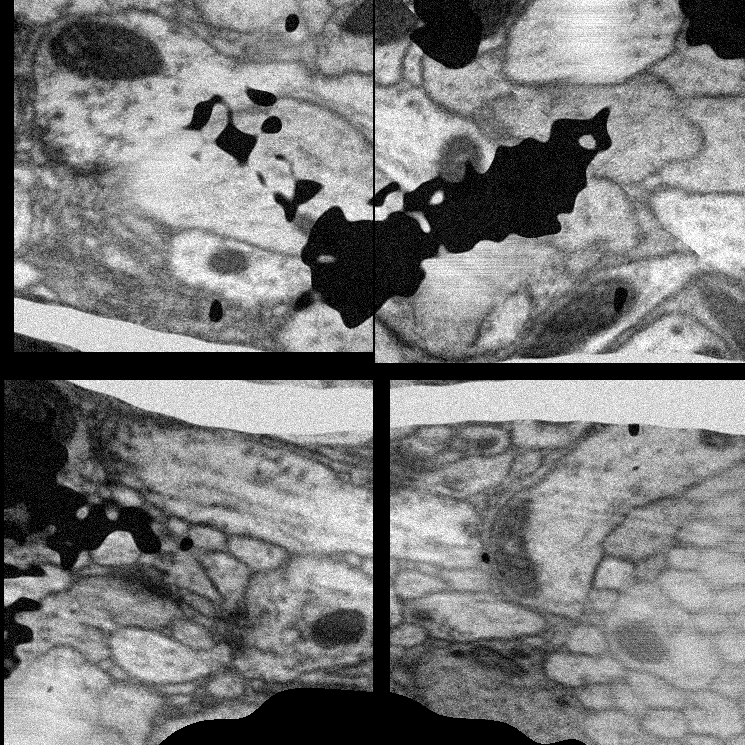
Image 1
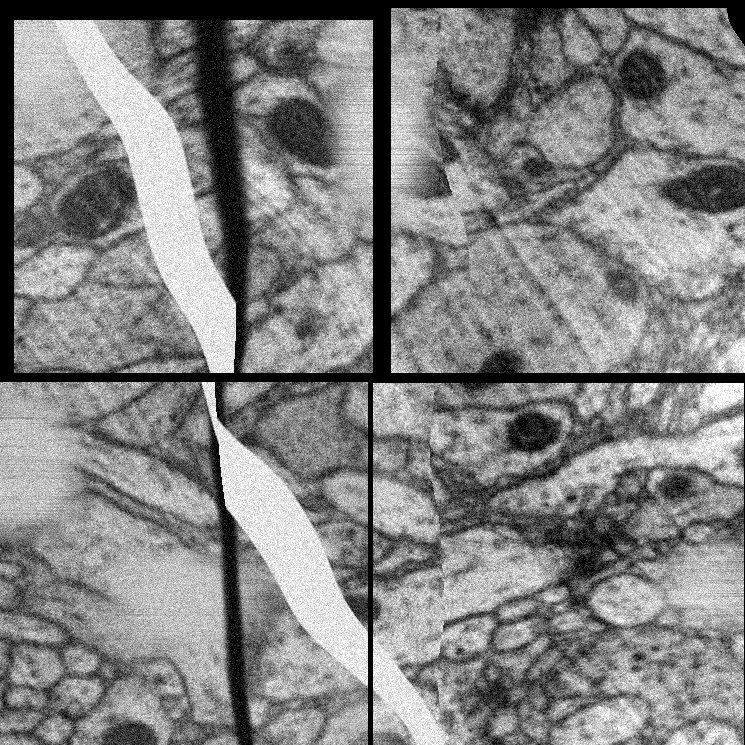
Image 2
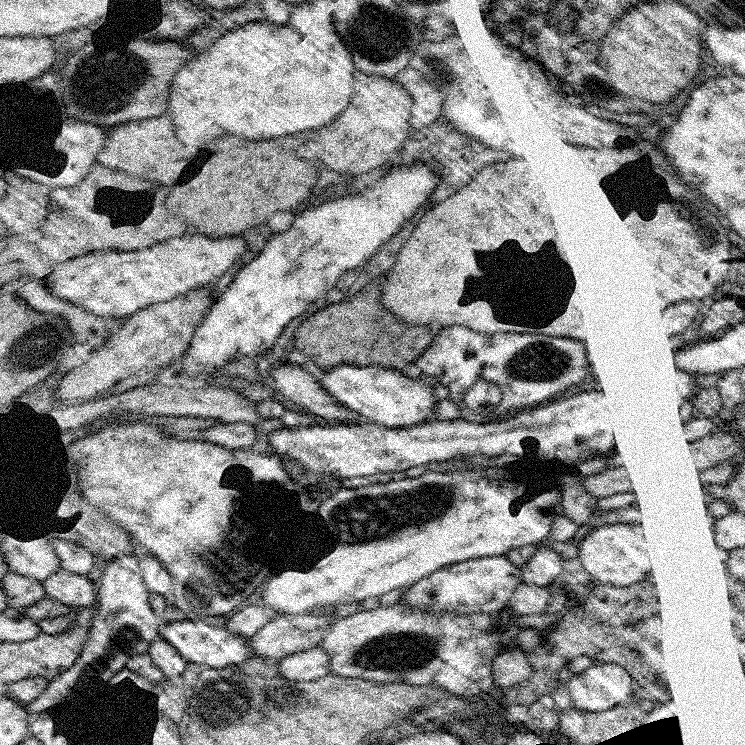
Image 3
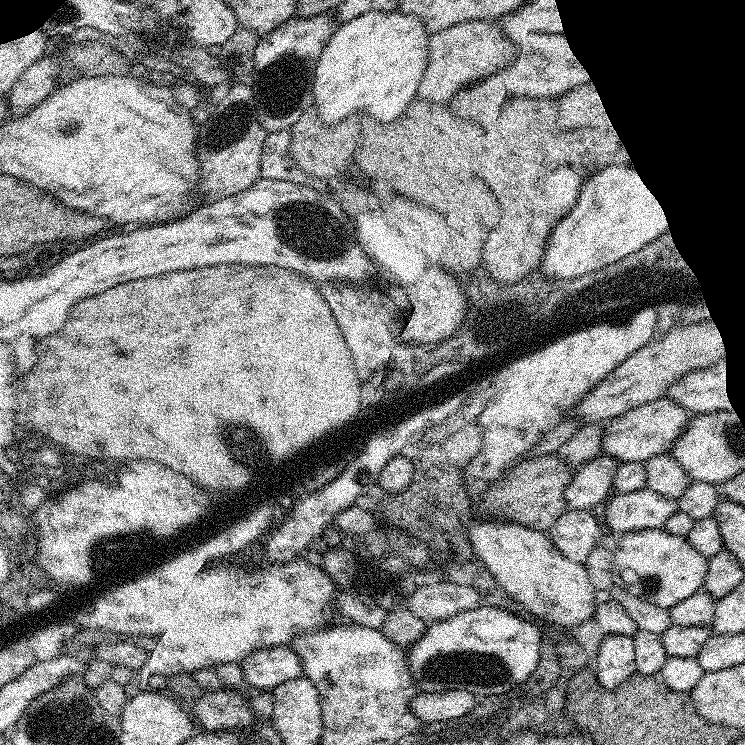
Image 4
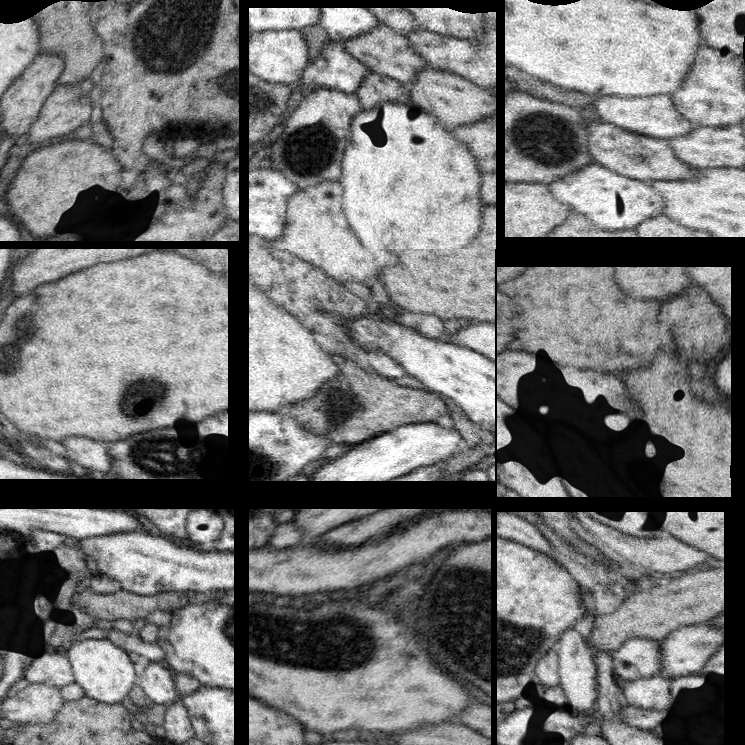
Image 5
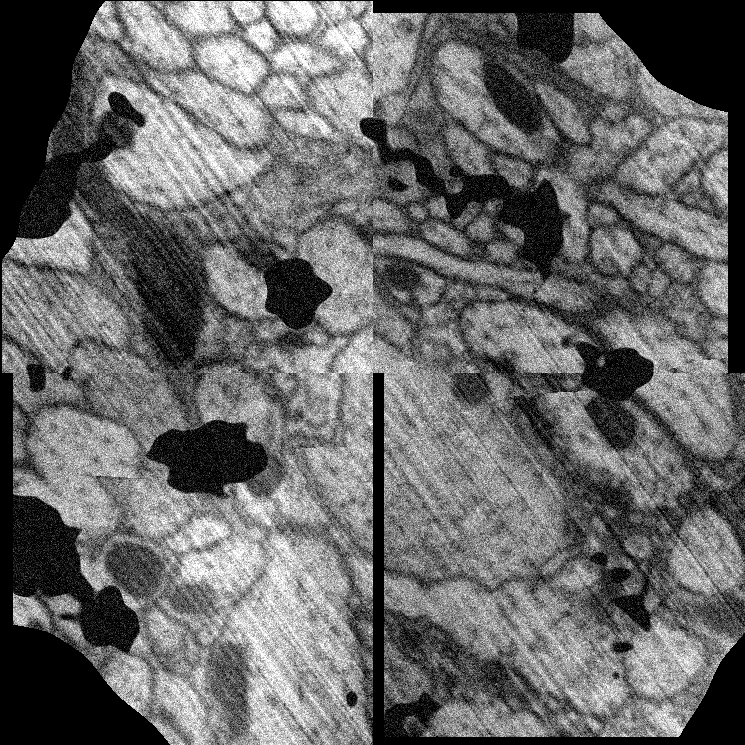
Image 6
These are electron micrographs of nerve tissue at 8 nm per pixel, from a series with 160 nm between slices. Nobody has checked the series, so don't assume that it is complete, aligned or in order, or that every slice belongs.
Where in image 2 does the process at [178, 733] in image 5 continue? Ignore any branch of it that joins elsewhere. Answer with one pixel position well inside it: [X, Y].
[513, 663]

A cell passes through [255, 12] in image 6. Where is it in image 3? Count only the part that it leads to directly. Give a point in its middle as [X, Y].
[27, 553]

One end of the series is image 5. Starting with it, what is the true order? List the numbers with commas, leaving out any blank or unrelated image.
5, 3, 2, 1, 4, 6

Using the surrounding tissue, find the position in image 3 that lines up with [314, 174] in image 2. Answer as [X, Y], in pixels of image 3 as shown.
[359, 76]

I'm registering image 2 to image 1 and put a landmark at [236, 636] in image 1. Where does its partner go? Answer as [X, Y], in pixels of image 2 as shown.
[508, 704]

